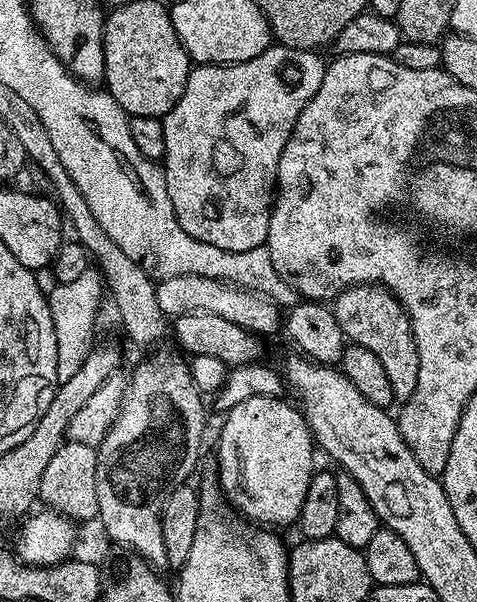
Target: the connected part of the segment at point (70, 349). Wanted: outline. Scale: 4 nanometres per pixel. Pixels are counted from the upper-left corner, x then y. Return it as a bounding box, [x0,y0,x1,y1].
[47,269,105,383]

